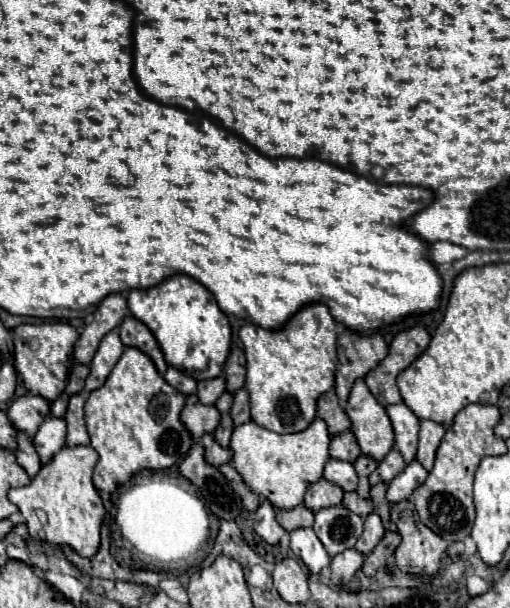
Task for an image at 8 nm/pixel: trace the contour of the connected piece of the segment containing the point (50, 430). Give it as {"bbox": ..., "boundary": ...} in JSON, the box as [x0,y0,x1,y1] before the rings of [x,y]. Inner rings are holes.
{"bbox":[34,418,66,464],"boundary":[[[44,418],[38,434],[34,436],[34,446],[40,454],[42,464],[46,464],[62,446],[66,444],[66,422],[64,418]]]}

